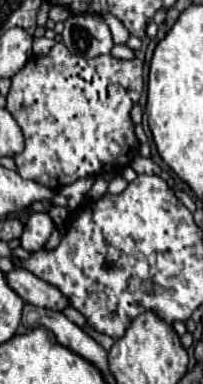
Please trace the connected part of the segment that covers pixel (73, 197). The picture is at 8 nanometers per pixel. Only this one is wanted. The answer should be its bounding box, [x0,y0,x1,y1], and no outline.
[61,179,91,213]

